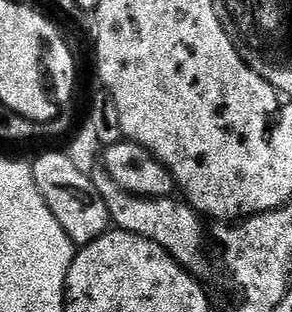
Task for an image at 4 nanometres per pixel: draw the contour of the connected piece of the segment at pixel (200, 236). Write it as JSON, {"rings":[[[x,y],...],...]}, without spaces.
{"rings":[[[97,167],[91,173],[95,183],[95,191],[103,203],[107,203],[110,222],[120,232],[139,235],[143,239],[151,239],[151,243],[159,243],[167,255],[171,255],[194,277],[205,279],[209,273],[209,257],[205,254],[205,225],[201,214],[196,213],[183,199],[171,197],[133,197],[123,187],[119,187],[107,175],[104,167]]]}

